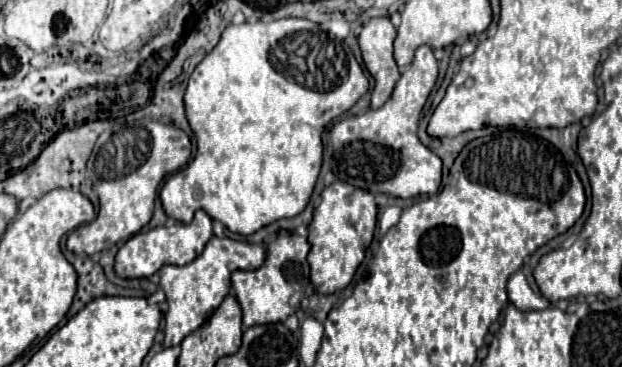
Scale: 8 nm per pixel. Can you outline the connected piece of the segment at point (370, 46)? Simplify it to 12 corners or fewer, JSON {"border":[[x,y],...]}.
{"border":[[388,17],[364,23],[358,45],[374,79],[370,107],[382,107],[400,77]]}

